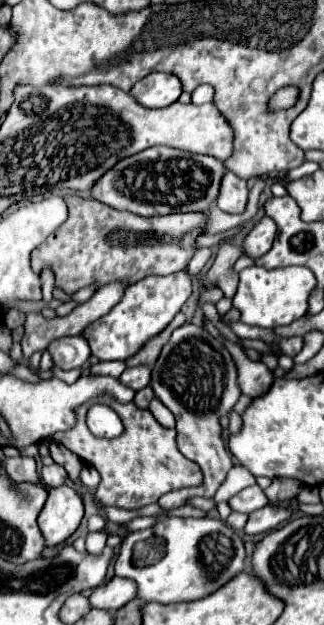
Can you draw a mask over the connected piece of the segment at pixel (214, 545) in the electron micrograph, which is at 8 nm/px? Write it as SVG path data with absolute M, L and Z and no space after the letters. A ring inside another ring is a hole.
M167 518L123 538L115 574L137 582L137 596L151 602L199 600L227 584L245 568L241 536L215 518Z

